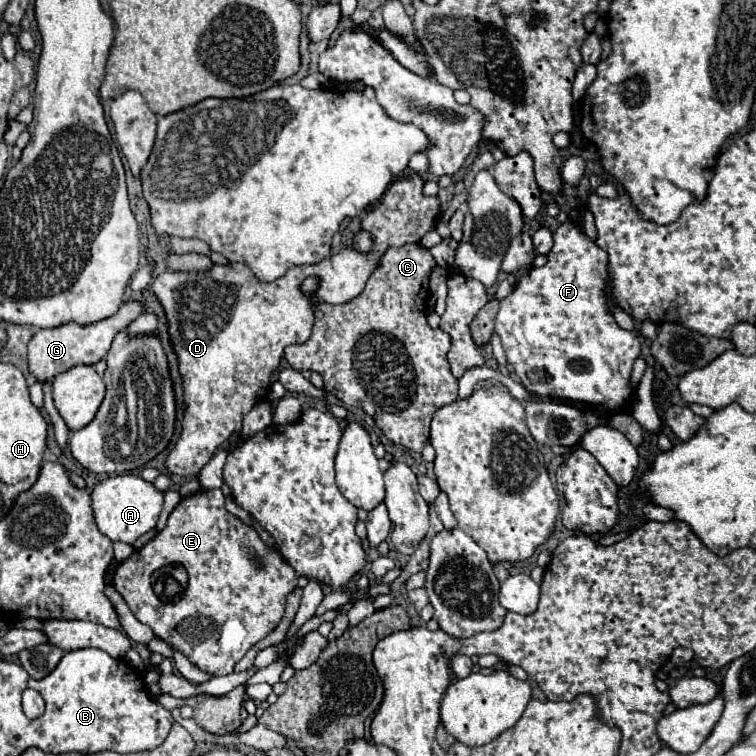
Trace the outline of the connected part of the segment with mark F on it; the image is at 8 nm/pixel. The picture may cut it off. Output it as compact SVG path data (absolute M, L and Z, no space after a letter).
M583 215L563 221L553 233L555 245L547 255L547 263L541 269L531 269L521 275L511 295L499 303L495 319L495 331L503 343L505 357L513 365L513 371L521 379L523 387L539 397L565 397L571 401L583 401L593 405L607 405L607 413L625 409L631 401L633 387L629 375L633 363L641 355L641 345L635 333L621 329L607 309L603 297L603 273L607 275L607 255L599 249L583 229Z

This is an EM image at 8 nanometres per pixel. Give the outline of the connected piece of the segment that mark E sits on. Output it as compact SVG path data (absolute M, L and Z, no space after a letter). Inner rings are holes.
M221 489L199 491L183 497L171 511L167 525L159 531L147 545L137 549L127 561L123 561L113 577L113 587L127 599L133 615L149 625L161 641L179 649L195 667L213 675L233 673L235 663L263 637L273 631L285 609L285 597L297 587L297 575L289 563L281 559L277 551L271 551L257 535L255 529L243 525L235 515L225 509ZM169 563L181 563L189 573L187 589L183 591L179 603L157 599L151 575L153 571L167 567Z

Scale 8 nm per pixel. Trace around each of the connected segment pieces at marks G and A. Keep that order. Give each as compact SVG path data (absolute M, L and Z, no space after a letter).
M125 303L121 309L99 323L93 323L89 327L77 327L77 323L69 323L65 327L55 327L55 329L39 329L33 339L29 341L29 371L39 383L51 383L59 373L69 371L75 365L95 365L101 361L109 347L113 337L123 331L133 319L137 319L143 311L141 303Z
M111 475L93 489L91 507L95 525L107 539L111 539L113 543L123 541L133 545L137 537L157 525L163 507L163 493L159 493L153 483L145 483L139 475Z

